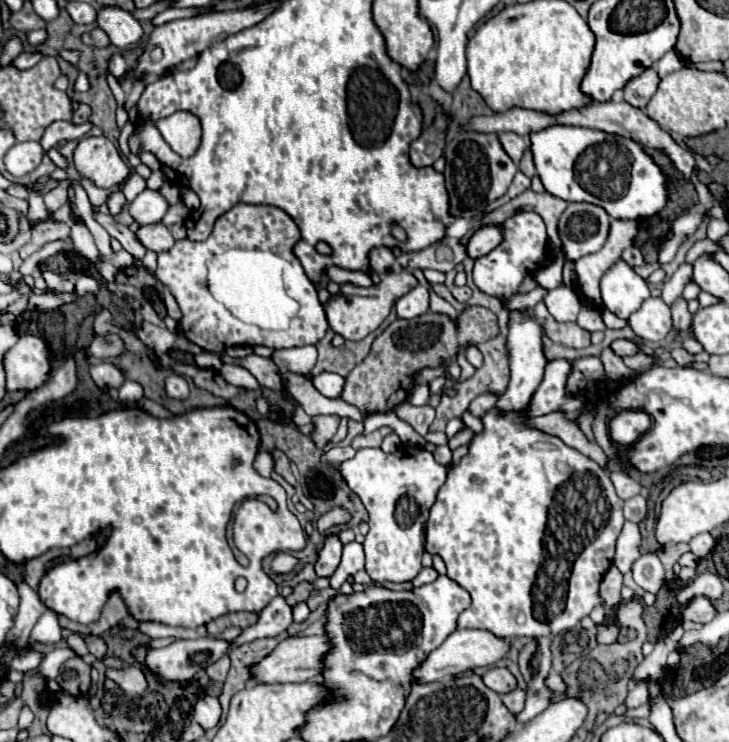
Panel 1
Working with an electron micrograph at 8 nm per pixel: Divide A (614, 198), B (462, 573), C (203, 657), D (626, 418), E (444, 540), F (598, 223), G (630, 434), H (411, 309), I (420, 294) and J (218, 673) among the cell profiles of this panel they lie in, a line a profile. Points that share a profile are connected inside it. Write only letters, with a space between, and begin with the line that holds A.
A
B E
C
D G
F
H I
J

